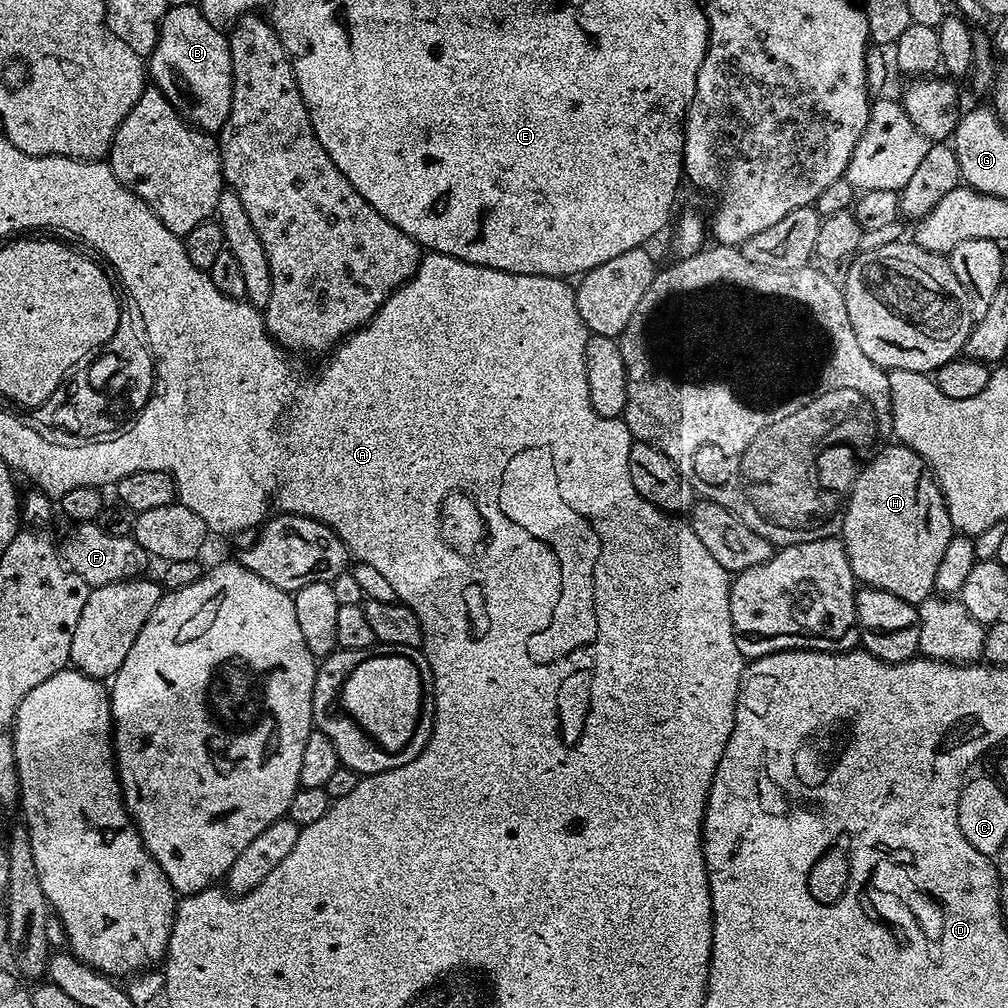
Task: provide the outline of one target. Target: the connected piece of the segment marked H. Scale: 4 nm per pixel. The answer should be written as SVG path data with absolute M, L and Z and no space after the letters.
M899 442L889 443L880 449L860 469L854 486L848 494L844 510L842 539L850 562L850 570L861 585L881 588L906 602L919 606L924 599L933 595L935 574L941 565L942 554L946 552L954 529L950 522L948 508L939 482L932 475L920 455Z

